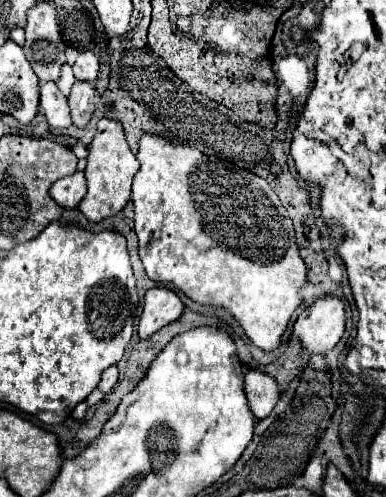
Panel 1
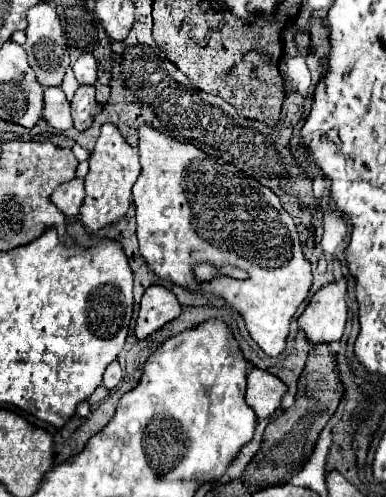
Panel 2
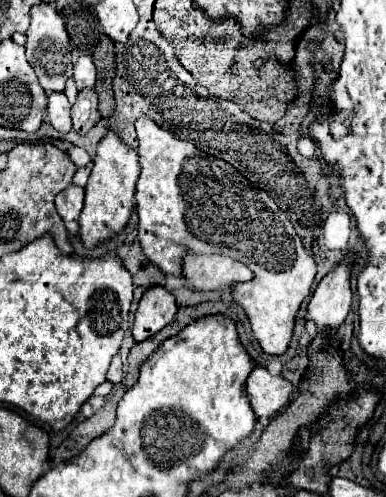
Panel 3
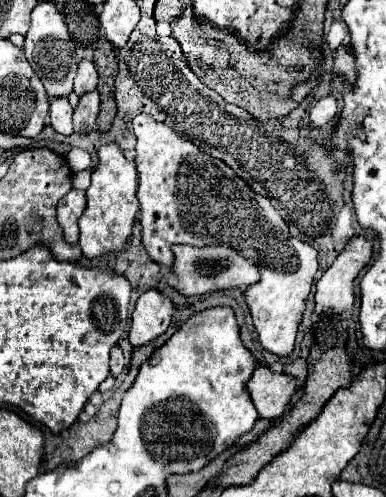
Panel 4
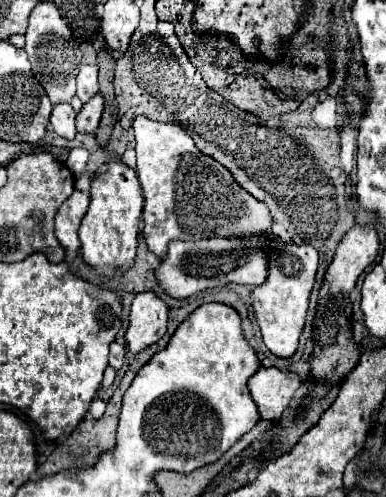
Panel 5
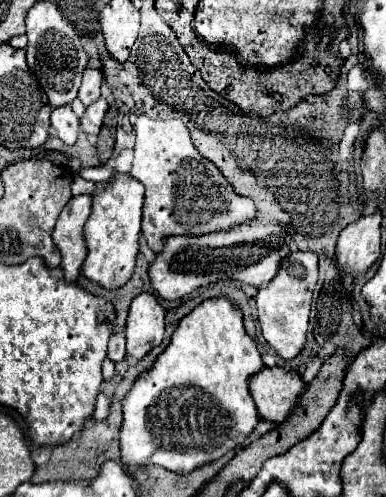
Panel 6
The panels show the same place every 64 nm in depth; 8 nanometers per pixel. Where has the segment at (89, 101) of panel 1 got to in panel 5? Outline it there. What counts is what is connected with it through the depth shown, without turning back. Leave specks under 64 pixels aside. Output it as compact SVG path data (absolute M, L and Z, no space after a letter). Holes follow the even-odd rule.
M98 94L88 104L84 104L82 112L76 116L76 128L78 128L78 132L94 134L98 124L100 124L102 112L104 112L104 98Z

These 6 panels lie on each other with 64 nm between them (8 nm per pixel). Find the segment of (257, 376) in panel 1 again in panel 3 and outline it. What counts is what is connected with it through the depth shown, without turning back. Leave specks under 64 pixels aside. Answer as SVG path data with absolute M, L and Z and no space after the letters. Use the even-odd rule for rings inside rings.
M266 368L252 370L246 382L246 394L258 418L272 418L288 404L292 384L282 376L272 376Z

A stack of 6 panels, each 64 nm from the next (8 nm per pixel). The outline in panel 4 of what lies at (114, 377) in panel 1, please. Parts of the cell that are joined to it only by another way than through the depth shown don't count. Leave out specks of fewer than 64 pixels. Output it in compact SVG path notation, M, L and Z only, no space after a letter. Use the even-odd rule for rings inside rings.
M114 346L112 354L110 354L110 374L120 376L122 370L124 370L124 356L122 356L120 346Z

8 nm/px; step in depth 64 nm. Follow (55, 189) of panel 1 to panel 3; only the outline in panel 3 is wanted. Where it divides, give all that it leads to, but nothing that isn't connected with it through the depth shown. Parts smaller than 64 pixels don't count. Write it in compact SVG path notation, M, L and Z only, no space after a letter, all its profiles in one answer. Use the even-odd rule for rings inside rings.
M70 186L56 196L56 210L66 224L68 234L78 234L78 216L84 204L84 188Z

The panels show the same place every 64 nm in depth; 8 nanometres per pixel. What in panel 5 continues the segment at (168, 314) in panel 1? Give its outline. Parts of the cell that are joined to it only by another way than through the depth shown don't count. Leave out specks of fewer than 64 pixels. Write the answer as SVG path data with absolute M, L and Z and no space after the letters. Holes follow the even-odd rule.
M138 294L130 308L130 326L125 339L128 350L138 354L166 334L168 306L154 294Z

